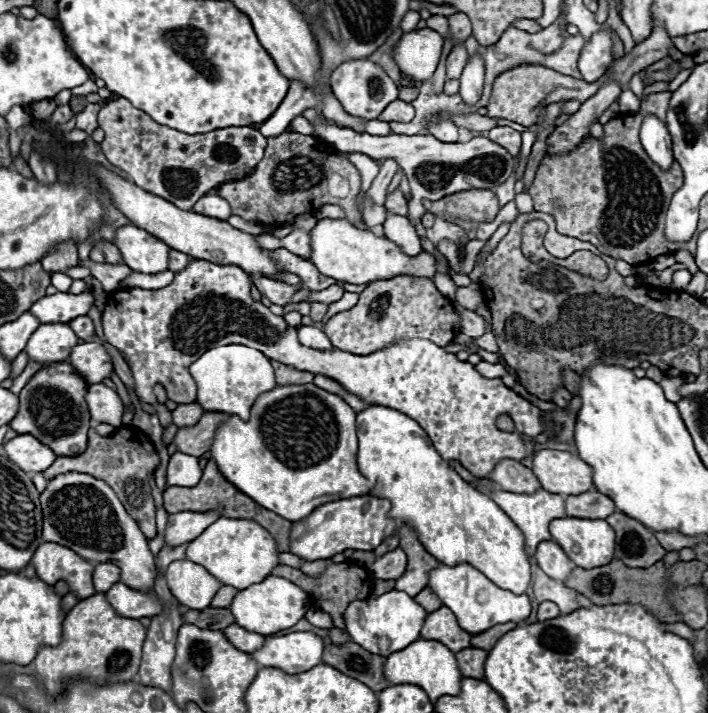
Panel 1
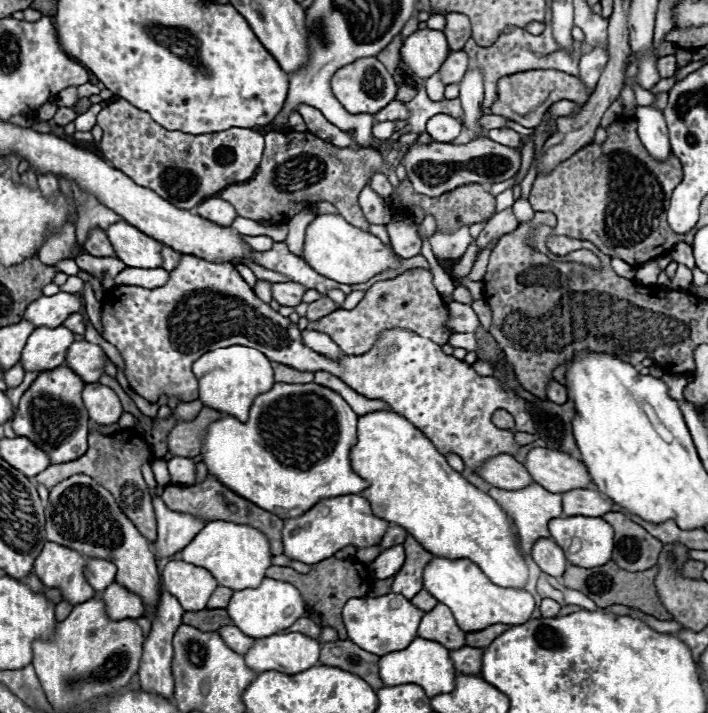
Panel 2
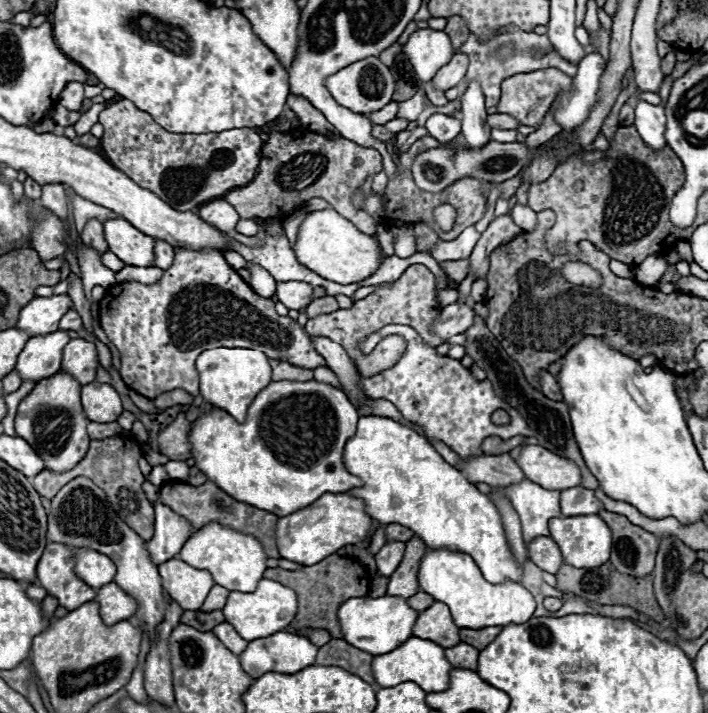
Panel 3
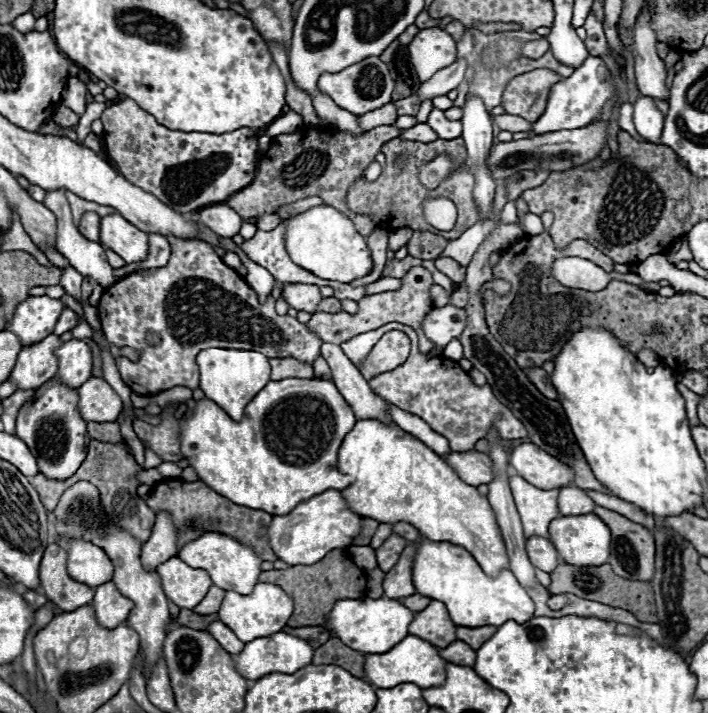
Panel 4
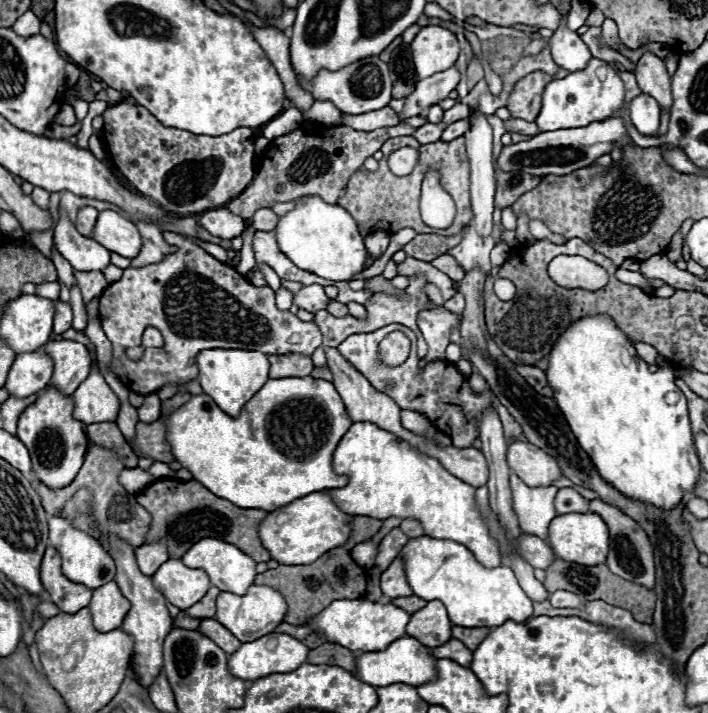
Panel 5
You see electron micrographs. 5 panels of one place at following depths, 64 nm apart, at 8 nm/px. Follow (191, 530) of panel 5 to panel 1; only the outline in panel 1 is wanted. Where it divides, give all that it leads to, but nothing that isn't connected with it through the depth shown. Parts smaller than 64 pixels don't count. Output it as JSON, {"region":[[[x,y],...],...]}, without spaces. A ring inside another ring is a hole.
{"region":[[[210,458],[208,464],[206,464],[206,470],[204,470],[204,476],[202,480],[192,486],[192,488],[186,488],[186,486],[168,486],[166,492],[164,492],[164,508],[174,514],[174,512],[182,512],[182,510],[192,510],[192,512],[206,512],[206,510],[212,510],[212,508],[220,508],[220,514],[222,516],[228,516],[228,518],[248,518],[248,520],[256,520],[260,526],[264,526],[278,542],[278,548],[280,552],[288,552],[290,550],[290,528],[292,528],[292,522],[290,520],[284,520],[282,516],[274,514],[272,510],[266,510],[264,506],[260,504],[254,504],[252,498],[248,498],[246,494],[242,494],[236,486],[232,486],[224,476],[222,472],[218,470],[216,462]]]}

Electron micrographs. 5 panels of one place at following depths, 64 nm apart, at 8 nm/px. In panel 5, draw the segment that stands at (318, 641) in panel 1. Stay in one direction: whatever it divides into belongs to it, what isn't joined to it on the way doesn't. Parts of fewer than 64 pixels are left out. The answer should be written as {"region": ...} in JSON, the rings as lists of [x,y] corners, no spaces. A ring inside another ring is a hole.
{"region":[[[266,634],[254,642],[244,642],[234,654],[228,656],[228,666],[230,672],[242,680],[258,680],[260,676],[268,676],[272,672],[284,674],[284,672],[294,672],[302,664],[308,662],[308,652],[310,648],[304,646],[300,640],[288,636],[288,634]]]}

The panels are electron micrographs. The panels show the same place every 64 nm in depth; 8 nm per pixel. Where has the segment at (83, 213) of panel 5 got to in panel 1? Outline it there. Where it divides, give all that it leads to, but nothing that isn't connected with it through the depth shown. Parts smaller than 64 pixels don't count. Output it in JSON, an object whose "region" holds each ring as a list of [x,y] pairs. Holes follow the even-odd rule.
{"region":[[[104,240],[94,244],[94,248],[90,252],[90,260],[100,262],[100,264],[124,264],[124,258],[118,252],[118,248],[110,242],[104,242]]]}

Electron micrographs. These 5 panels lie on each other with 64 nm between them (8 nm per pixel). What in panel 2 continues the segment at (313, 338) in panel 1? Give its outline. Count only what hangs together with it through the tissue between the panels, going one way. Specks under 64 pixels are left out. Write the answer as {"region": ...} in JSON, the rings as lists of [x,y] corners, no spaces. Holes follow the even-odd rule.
{"region":[[[302,330],[302,342],[308,348],[312,348],[314,352],[320,352],[324,356],[332,356],[334,360],[342,356],[342,350],[338,348],[338,344],[334,344],[330,336],[326,336],[318,330]]]}

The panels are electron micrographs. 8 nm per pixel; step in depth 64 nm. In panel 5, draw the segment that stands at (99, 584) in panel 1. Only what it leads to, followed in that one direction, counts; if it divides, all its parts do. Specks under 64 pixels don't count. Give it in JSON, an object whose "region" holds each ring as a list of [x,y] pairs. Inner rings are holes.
{"region":[[[52,516],[48,520],[50,526],[50,544],[58,548],[62,554],[62,572],[76,584],[84,584],[88,588],[98,588],[114,580],[114,560],[92,536],[80,532],[68,524],[68,520],[60,520],[60,516]]]}

